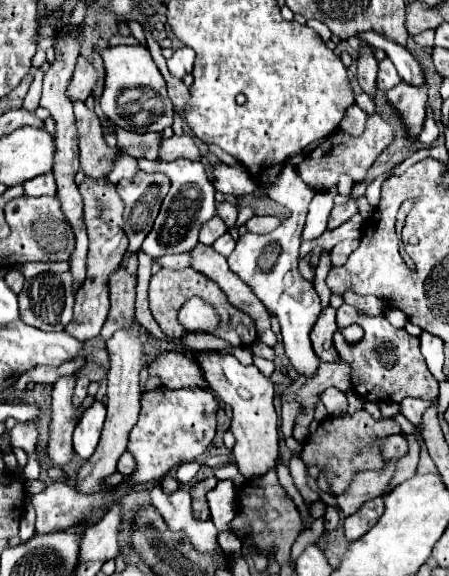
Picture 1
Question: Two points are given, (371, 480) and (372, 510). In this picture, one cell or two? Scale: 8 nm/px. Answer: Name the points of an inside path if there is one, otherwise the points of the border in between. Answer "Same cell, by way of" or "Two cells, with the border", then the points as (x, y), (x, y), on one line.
Two cells, with the border (345, 517), (351, 516), (353, 515), (353, 513), (359, 511), (363, 503), (366, 503), (371, 499), (375, 499), (375, 497), (384, 496)

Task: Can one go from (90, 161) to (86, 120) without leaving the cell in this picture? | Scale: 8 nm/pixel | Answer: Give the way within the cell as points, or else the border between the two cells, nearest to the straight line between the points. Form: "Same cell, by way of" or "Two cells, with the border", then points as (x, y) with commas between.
Same cell, by way of (86, 141)

